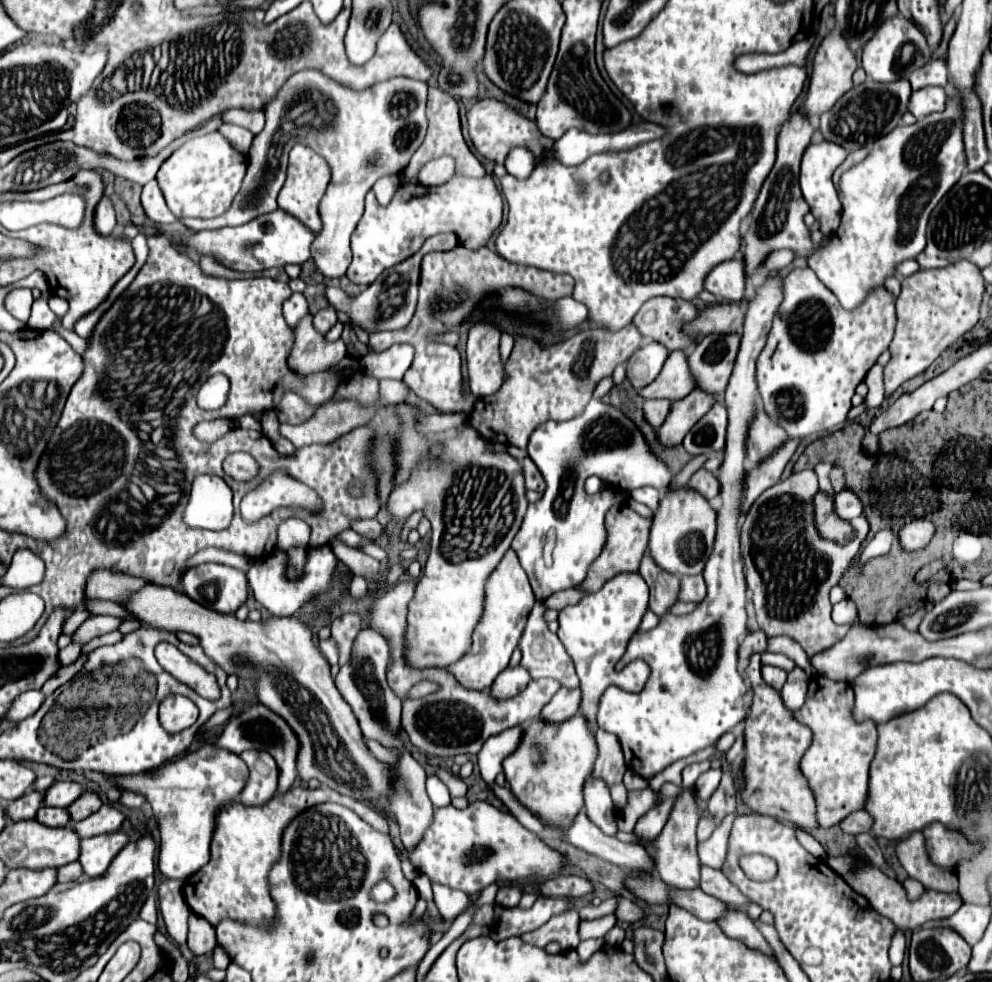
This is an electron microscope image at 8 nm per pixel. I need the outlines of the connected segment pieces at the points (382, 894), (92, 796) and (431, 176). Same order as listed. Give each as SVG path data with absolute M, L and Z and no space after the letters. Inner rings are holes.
M380 881L380 883L374 887L374 891L372 891L372 897L374 897L376 901L380 901L380 903L388 901L392 895L394 895L394 889L390 889L390 885L388 885L386 881Z
M84 791L70 807L68 807L68 813L70 813L70 819L72 821L80 821L80 819L86 819L88 815L92 815L94 811L98 811L102 807L102 801L96 793L90 793L90 791Z
M448 157L434 159L420 171L420 181L424 185L440 185L446 183L454 175L454 161Z

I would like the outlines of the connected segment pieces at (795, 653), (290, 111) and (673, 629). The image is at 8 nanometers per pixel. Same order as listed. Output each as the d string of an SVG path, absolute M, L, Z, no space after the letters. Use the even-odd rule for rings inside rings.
M772 637L772 639L768 641L768 651L772 651L772 653L784 653L784 655L790 657L796 665L802 665L802 669L806 671L808 677L812 677L812 675L816 673L814 669L810 669L810 665L808 665L808 655L804 653L804 649L802 649L794 639L790 639L790 637Z
M300 71L298 75L292 75L286 81L286 87L282 87L282 91L278 93L278 97L270 105L266 105L266 127L262 135L270 135L270 139L274 139L274 135L282 135L282 123L302 123L302 131L306 131L306 135L294 135L290 143L310 145L320 157L326 159L332 171L332 179L328 183L328 189L318 209L322 229L316 233L316 239L310 247L310 255L316 265L316 271L322 273L324 279L340 279L350 265L350 259L352 259L350 235L364 213L366 193L372 189L372 185L380 177L402 173L412 153L424 141L426 125L428 125L424 107L426 107L426 83L424 81L396 77L392 81L378 83L366 91L350 91L348 87L334 83L332 79L324 79L324 75L318 71Z
M768 277L762 287L756 289L748 301L744 333L740 339L740 351L736 365L726 387L728 407L728 437L724 463L718 471L722 483L722 509L718 511L718 533L714 551L704 567L704 579L708 595L688 615L664 615L658 627L650 631L636 631L626 647L626 655L618 661L616 671L622 671L628 663L642 659L650 667L650 677L640 693L622 691L610 685L600 697L598 727L614 733L620 739L624 759L628 767L650 779L670 763L696 753L708 745L714 745L722 733L732 729L746 717L744 711L744 677L738 675L738 635L748 633L746 615L746 579L740 557L740 529L738 513L742 499L744 479L744 441L746 427L754 417L754 401L758 399L756 387L756 359L766 345L772 319L782 303L784 279ZM686 705L686 707L684 707ZM670 751L676 751L672 757Z

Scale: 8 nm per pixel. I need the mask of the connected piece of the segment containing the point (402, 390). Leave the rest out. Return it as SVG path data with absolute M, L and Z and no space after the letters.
M382 381L382 399L386 399L386 403L404 401L408 393L410 389L402 381Z

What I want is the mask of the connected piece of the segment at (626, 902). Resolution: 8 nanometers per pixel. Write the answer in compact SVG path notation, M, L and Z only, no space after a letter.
M618 895L616 899L618 899L618 907L616 907L616 913L614 913L614 915L616 915L618 921L634 923L634 921L638 921L638 919L644 917L642 909L640 909L632 899L626 899L626 897L622 897L622 895Z

